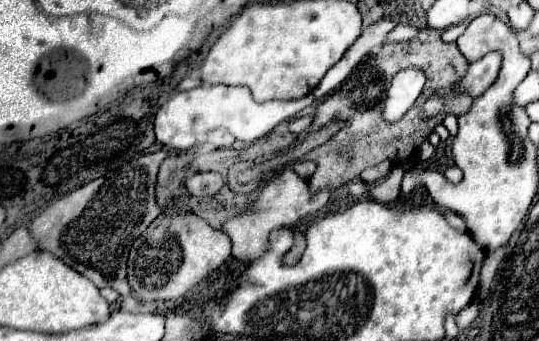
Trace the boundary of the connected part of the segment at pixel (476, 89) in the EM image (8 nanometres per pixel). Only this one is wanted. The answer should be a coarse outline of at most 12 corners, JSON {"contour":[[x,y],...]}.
{"contour":[[500,52],[472,62],[456,94],[480,96],[496,80]]}

